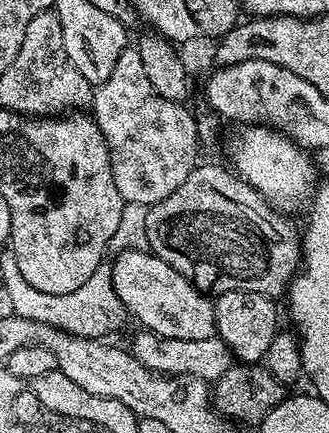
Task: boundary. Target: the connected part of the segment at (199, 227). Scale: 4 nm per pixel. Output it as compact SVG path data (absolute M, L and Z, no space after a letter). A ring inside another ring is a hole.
M198 165L197 169L191 172L191 176L187 176L187 180L183 180L183 184L179 184L179 188L175 188L175 192L171 192L171 196L167 196L161 202L148 207L145 218L145 238L148 249L156 254L158 258L162 258L167 264L171 264L171 268L175 268L175 272L179 272L186 280L193 285L194 288L201 291L203 294L210 296L219 295L223 292L231 292L232 290L246 290L247 292L259 292L265 294L268 298L274 300L280 299L288 291L290 282L297 277L299 267L303 262L303 242L299 237L299 230L292 226L287 219L284 218L284 213L278 212L265 199L255 187L250 186L244 178L237 177L232 169L224 170L221 166L205 166Z

